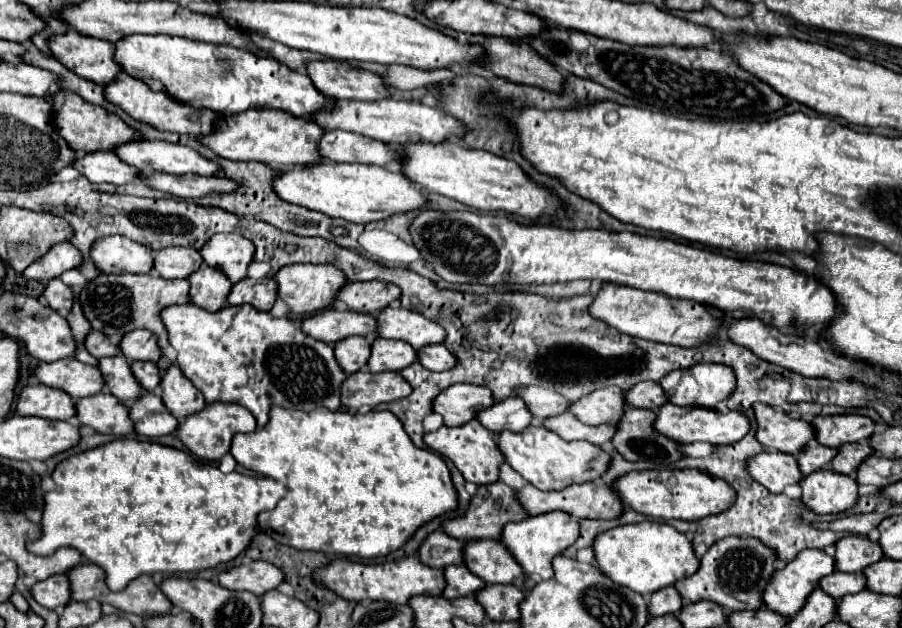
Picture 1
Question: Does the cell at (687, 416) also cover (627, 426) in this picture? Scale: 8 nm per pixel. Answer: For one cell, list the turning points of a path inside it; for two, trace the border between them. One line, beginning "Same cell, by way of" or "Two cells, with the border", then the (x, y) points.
Two cells, with the border (657, 412), (657, 417), (653, 422), (654, 431), (679, 444)

